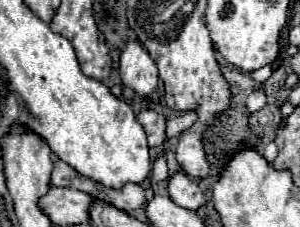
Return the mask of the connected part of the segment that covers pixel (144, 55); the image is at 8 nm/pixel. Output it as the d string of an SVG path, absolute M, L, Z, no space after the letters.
M127 42L125 50L121 54L119 72L121 72L123 86L135 90L143 98L159 102L157 66L151 60L149 52L141 44Z

